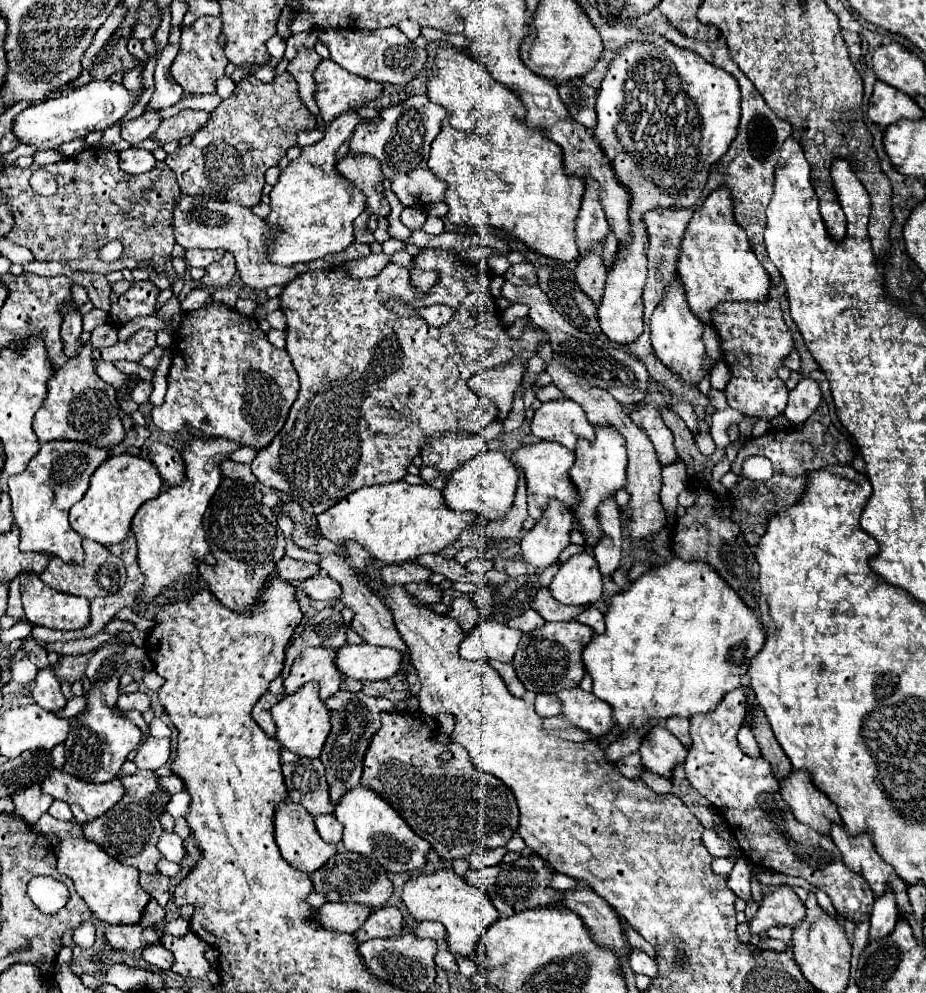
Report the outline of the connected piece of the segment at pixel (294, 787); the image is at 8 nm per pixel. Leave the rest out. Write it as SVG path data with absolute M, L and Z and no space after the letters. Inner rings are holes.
M299 758L293 764L283 764L285 786L289 798L301 804L309 814L333 814L335 806L329 798L329 784L325 780L325 768L319 758Z

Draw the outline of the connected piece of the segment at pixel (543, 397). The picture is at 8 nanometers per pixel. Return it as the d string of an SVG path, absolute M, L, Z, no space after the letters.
M545 386L545 388L539 388L535 390L535 396L541 400L541 402L549 402L549 400L559 400L559 398L565 398L565 394L561 394L557 388L551 386Z

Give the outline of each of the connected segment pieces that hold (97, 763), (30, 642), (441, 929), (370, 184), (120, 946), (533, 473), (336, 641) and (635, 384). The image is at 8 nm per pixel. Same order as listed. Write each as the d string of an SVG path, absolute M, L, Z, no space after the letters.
M129 640L107 642L95 650L89 658L87 678L91 680L91 690L85 692L87 708L69 720L69 736L65 740L65 766L63 770L85 782L109 782L117 776L119 768L127 756L139 746L143 734L125 716L115 712L119 698L119 678L131 660L143 660L145 652L131 644Z
M25 638L21 648L27 652L29 660L31 660L37 668L47 668L47 666L51 666L49 660L47 660L47 652L45 652L33 638Z
M421 922L415 926L413 932L419 938L433 938L437 944L443 944L445 940L445 926L441 926L439 922Z
M347 154L337 164L337 172L365 194L365 206L367 206L365 210L377 218L377 228L373 230L375 240L379 244L389 240L391 238L387 232L389 222L385 218L391 214L391 210L389 210L387 198L383 196L383 172L377 160L367 156L355 158Z
M109 926L105 930L105 938L113 950L125 950L135 952L139 948L145 948L147 944L157 944L159 934L157 928L143 928L137 926Z
M535 442L525 444L519 450L513 452L513 462L525 472L527 478L527 504L529 504L529 516L538 521L547 507L549 500L559 500L567 510L577 508L579 494L575 484L569 478L569 468L573 466L573 452L557 442Z
M323 608L321 612L317 612L313 618L307 620L301 636L297 636L289 644L289 648L285 652L287 658L285 658L285 666L283 666L281 676L287 678L291 664L295 662L295 658L299 658L299 654L305 648L311 648L311 646L339 648L341 644L345 644L349 628L351 628L351 624L345 624L341 612L337 608Z
M506 281L501 290L501 296L515 302L523 302L529 306L529 320L537 324L539 328L547 330L551 336L551 346L553 346L553 356L561 360L565 366L569 366L579 378L589 380L589 384L599 386L615 396L621 404L631 404L631 402L641 402L645 400L645 392L651 384L651 376L647 368L637 360L637 356L625 352L625 348L611 344L605 336L591 336L583 334L581 330L573 328L559 312L553 310L549 304L547 296L541 292L539 286L515 286L515 284Z

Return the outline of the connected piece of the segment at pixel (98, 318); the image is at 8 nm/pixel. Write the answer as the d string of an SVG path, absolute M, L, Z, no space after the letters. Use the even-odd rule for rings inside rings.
M97 308L89 310L87 314L83 314L83 324L85 324L85 330L87 330L87 332L95 330L97 326L101 326L101 324L105 324L107 321L108 314L101 312L101 310L97 310Z

